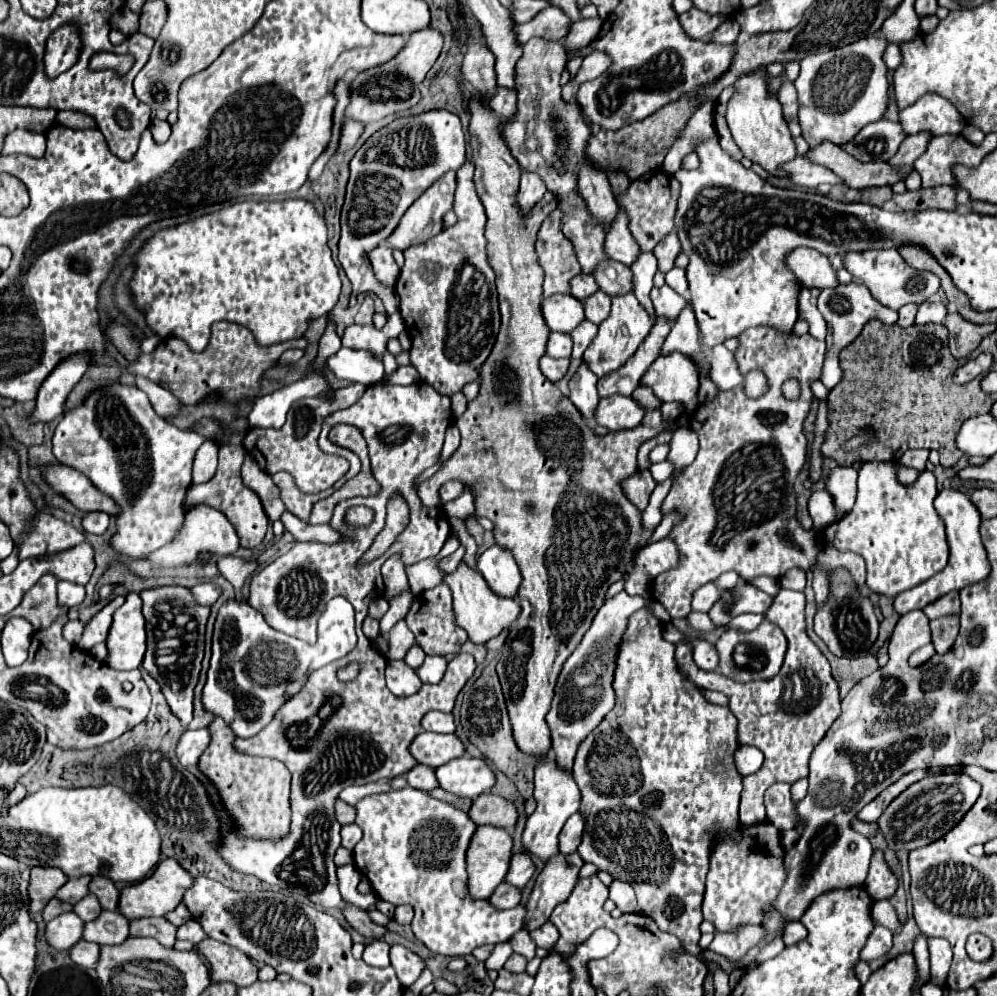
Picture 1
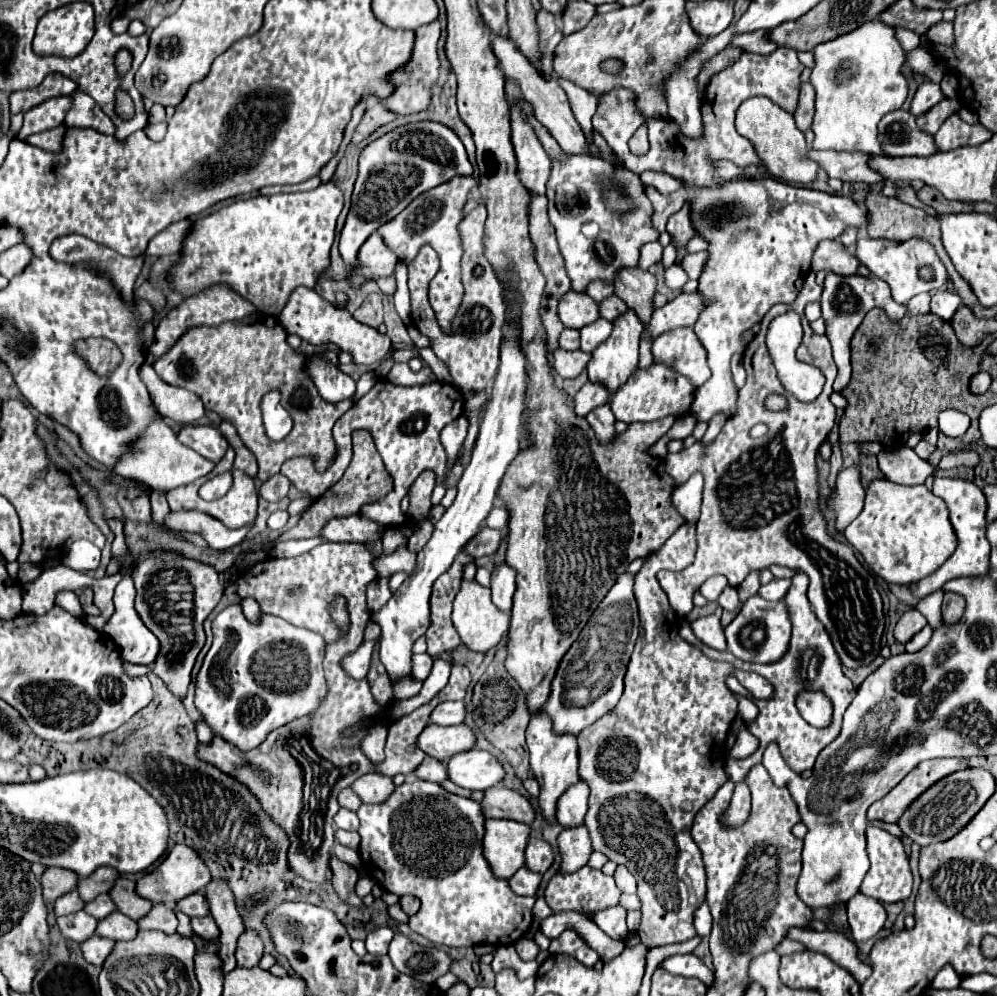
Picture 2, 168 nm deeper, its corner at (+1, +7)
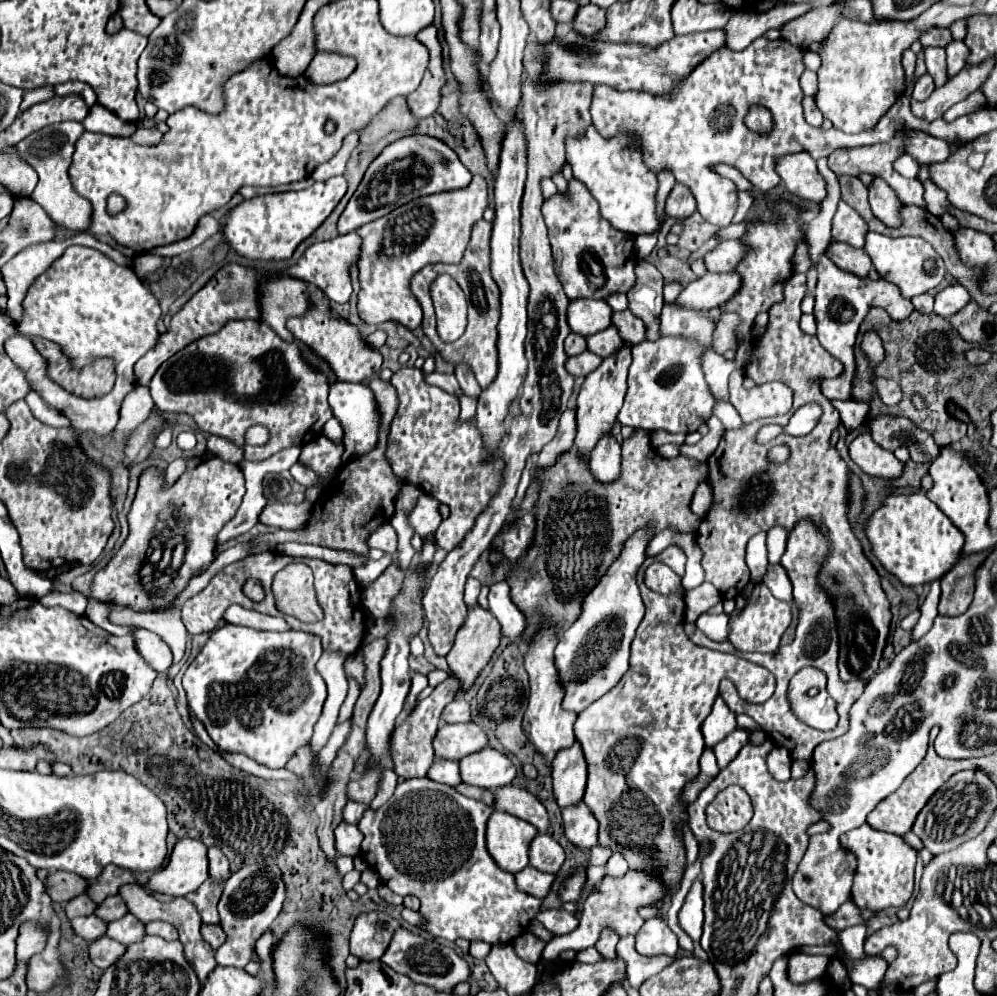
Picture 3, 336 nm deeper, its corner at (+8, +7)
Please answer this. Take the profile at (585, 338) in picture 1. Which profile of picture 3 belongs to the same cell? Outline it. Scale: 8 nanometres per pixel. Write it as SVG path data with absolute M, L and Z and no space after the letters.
M608 326L608 330L600 330L596 334L590 334L586 336L586 342L588 342L588 350L598 354L598 356L606 356L606 354L612 354L612 350L616 352L616 348L620 346L622 338L618 334L618 330L614 326Z

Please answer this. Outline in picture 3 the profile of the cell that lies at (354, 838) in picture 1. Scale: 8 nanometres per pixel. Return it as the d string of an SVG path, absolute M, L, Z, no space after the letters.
M346 802L342 816L346 824L356 824L362 818L362 812L366 810L366 804L358 804L358 802Z

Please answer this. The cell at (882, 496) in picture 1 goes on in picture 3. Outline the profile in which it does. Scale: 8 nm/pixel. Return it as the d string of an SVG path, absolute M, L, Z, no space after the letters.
M924 492L886 496L882 506L866 520L866 536L872 554L904 586L922 586L942 578L958 562L964 544L962 532Z

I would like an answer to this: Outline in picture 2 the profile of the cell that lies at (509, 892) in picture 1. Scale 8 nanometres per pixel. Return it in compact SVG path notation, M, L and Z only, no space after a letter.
M521 868L515 872L513 878L509 878L509 884L511 884L511 890L515 894L521 894L521 896L535 896L537 890L539 890L539 884L541 884L543 876L537 874L537 872L531 872L529 868Z

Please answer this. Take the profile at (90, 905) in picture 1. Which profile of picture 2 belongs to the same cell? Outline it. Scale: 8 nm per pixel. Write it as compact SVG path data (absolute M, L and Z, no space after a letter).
M101 894L93 902L87 902L87 906L85 906L85 912L95 916L97 920L107 918L107 914L113 914L115 910L117 910L117 906L115 906L115 902L111 900L109 894Z

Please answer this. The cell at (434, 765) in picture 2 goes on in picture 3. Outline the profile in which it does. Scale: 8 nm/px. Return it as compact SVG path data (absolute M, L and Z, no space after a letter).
M434 760L428 770L428 778L448 786L460 784L460 772L456 770L456 762L450 762L450 760Z

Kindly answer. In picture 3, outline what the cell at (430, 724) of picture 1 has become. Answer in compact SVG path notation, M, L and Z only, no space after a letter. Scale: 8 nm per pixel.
M458 698L454 702L450 702L444 710L442 710L442 722L446 724L456 724L456 722L470 722L470 706L464 698Z

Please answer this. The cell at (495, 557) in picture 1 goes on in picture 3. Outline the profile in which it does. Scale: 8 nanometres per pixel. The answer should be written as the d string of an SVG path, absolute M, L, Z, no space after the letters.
M504 580L490 584L488 606L490 606L490 612L502 624L504 634L508 638L520 638L520 634L524 630L524 614L520 614L520 610L512 604L510 588Z

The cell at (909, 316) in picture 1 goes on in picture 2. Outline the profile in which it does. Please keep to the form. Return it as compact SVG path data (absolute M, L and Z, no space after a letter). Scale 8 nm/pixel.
M919 294L919 296L911 298L909 304L907 304L909 314L913 314L913 316L927 314L929 312L929 302L931 302L931 294Z

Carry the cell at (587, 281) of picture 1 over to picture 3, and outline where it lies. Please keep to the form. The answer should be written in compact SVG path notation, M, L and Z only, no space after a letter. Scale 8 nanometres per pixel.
M616 292L616 294L608 294L604 300L608 302L608 306L610 306L612 310L626 310L626 306L628 306L628 298L626 298L626 294L620 294L620 292Z

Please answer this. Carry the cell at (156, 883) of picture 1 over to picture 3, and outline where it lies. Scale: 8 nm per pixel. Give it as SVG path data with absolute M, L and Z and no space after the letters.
M186 838L176 842L166 868L154 872L144 886L154 894L178 898L198 890L204 880L208 880L206 846L198 840Z

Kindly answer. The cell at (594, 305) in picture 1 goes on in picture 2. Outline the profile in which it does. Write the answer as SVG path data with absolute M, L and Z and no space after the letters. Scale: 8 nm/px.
M611 296L611 298L607 298L607 300L603 300L603 302L599 304L601 316L603 316L605 320L609 320L609 322L613 322L619 314L625 314L627 310L629 310L627 304L623 304L621 298L617 298L617 296Z

